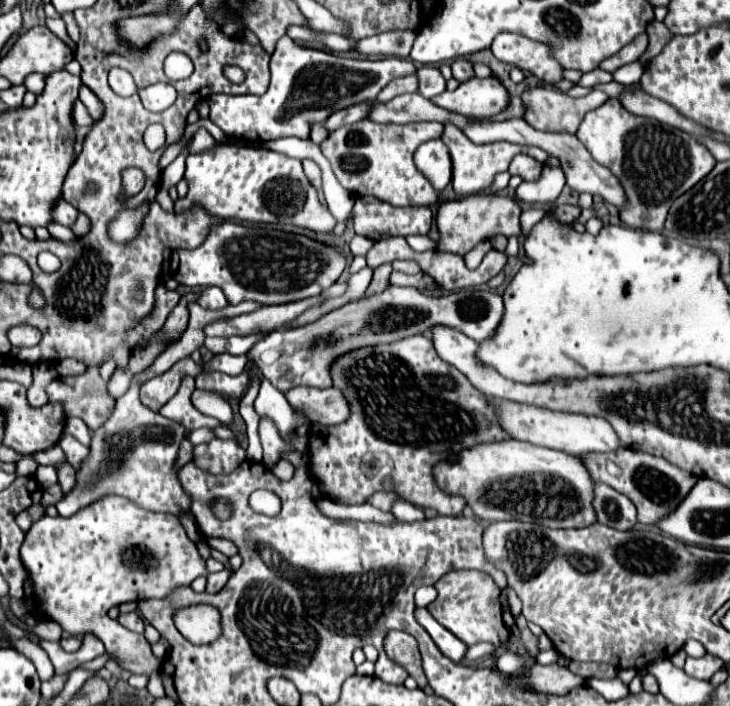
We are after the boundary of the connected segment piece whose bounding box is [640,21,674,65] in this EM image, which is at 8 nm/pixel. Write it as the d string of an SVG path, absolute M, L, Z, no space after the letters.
M652 21L650 25L648 25L648 39L650 39L650 43L648 43L648 49L646 49L646 53L642 55L642 63L646 65L650 59L654 59L662 49L664 49L664 45L672 39L674 35L668 31L668 27L662 23L662 21Z

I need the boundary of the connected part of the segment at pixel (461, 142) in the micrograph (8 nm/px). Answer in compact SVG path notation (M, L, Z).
M444 123L442 141L444 141L444 145L450 151L450 159L452 159L452 187L454 187L458 197L462 197L462 195L476 195L476 193L484 191L492 183L496 173L508 171L508 165L510 165L512 157L518 155L518 153L530 155L538 163L544 163L548 159L546 151L540 151L540 147L530 147L530 145L516 145L516 143L508 143L508 141L476 145L476 143L468 141L468 137L460 129L454 127L452 123Z

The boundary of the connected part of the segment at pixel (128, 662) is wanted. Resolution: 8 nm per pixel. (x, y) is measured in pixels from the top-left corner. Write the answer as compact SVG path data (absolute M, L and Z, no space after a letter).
M104 495L72 517L42 517L26 533L20 557L24 567L30 571L34 581L34 595L36 601L40 601L44 613L52 621L60 623L60 627L70 635L98 635L106 645L106 653L112 655L122 669L136 675L154 673L152 655L142 655L142 649L132 649L132 645L118 645L118 641L110 641L110 633L100 633L100 617L104 617L110 607L126 601L164 599L176 587L190 585L196 577L208 575L204 559L198 555L196 545L188 539L176 515L154 513L136 507L136 503L128 503L128 499L120 499L118 495Z

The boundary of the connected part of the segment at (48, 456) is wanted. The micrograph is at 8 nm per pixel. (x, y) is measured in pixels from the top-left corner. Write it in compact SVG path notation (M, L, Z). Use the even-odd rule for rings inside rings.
M54 445L52 449L46 449L46 451L42 451L42 453L34 453L32 457L34 457L40 465L58 465L58 463L64 461L64 451L62 451L58 445Z

